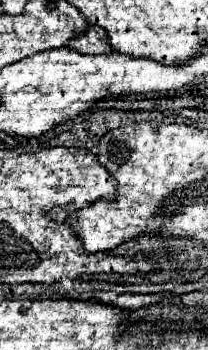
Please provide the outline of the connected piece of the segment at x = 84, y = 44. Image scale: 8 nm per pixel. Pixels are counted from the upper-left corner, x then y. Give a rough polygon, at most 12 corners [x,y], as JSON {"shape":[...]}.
{"shape":[[99,26],[69,42],[81,54],[111,54],[107,34]]}

